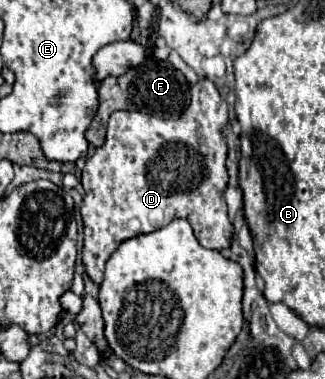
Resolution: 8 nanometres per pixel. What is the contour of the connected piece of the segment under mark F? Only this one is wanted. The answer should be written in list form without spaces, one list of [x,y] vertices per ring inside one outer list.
[[[146,59],[142,65],[132,67],[118,79],[116,77],[104,79],[98,87],[100,105],[86,131],[86,141],[92,143],[94,147],[100,147],[104,143],[106,121],[112,111],[128,109],[128,111],[144,111],[144,113],[164,117],[164,119],[178,119],[182,115],[182,111],[186,109],[186,105],[190,103],[188,89],[190,89],[190,85],[184,81],[180,71],[176,71],[168,61],[154,61],[154,59]]]

